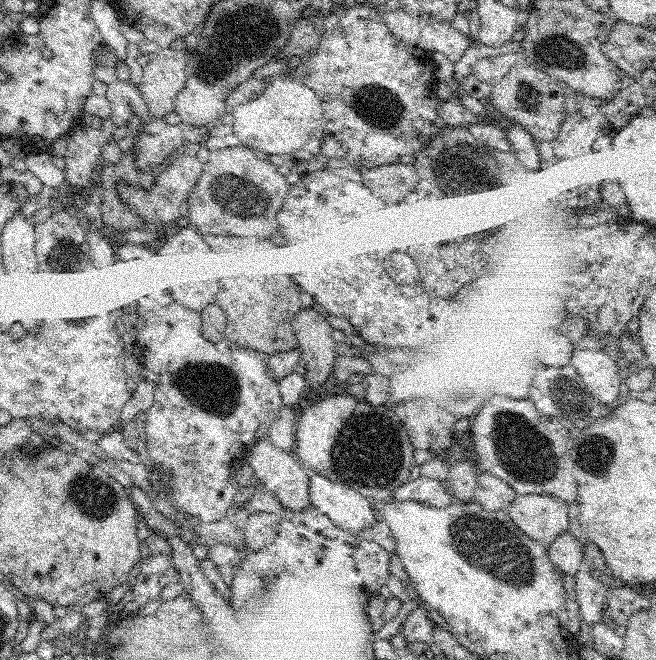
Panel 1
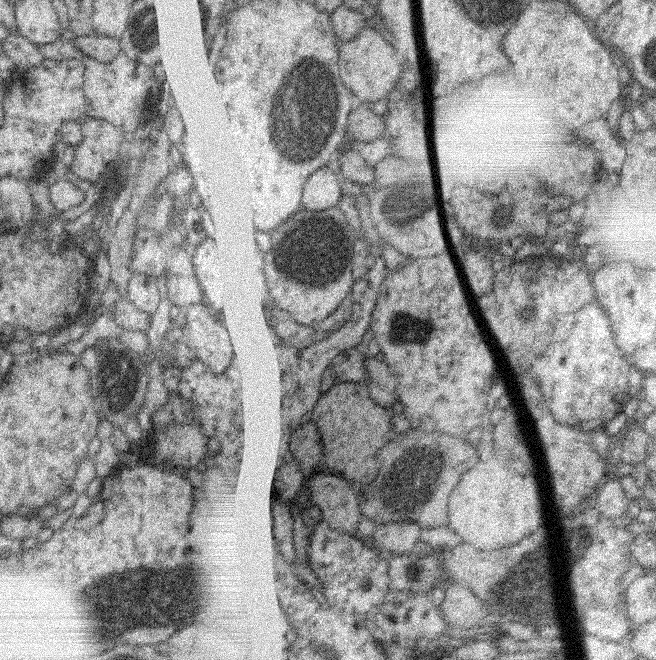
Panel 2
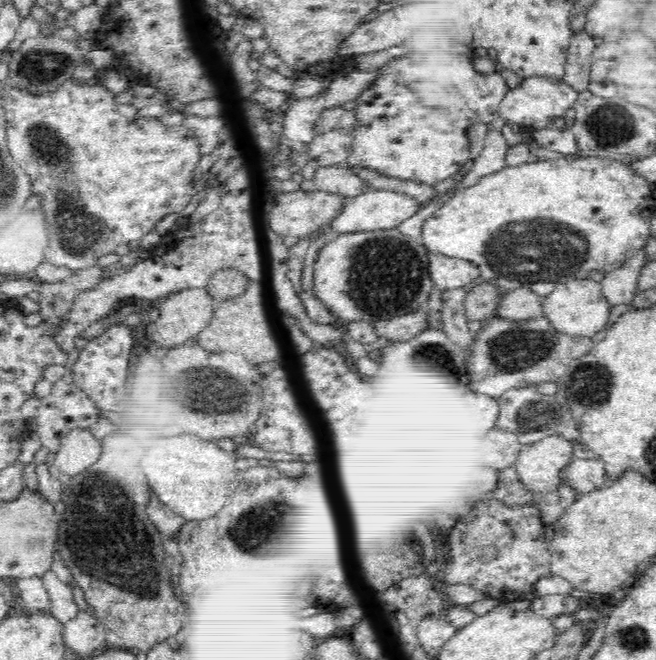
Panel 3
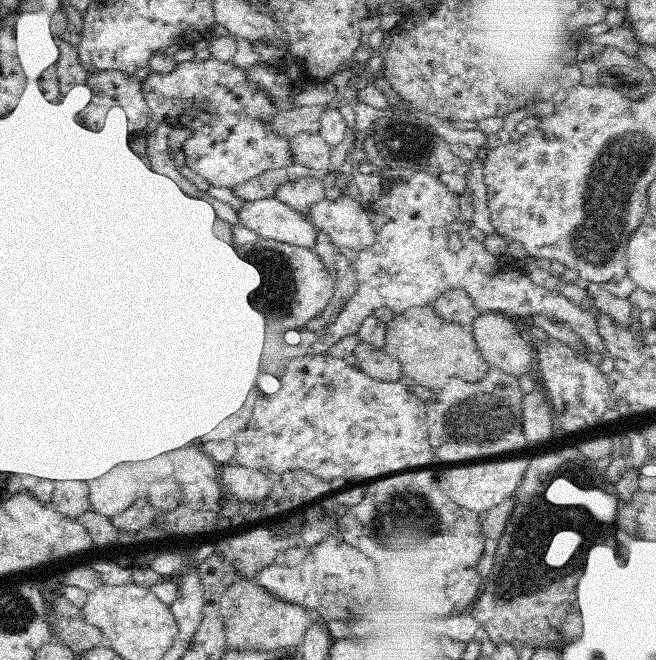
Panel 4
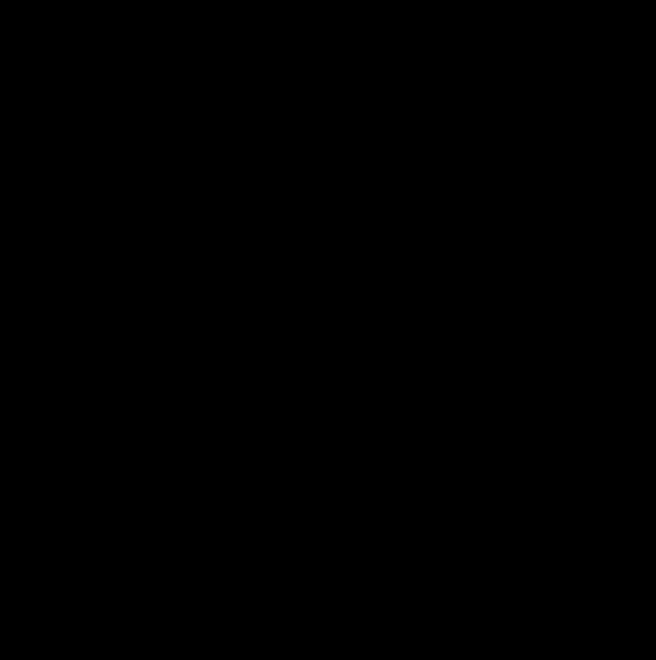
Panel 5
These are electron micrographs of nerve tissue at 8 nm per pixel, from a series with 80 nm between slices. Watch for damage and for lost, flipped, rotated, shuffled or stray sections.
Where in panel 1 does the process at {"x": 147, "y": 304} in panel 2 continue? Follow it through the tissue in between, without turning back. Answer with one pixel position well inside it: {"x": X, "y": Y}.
{"x": 261, "y": 529}

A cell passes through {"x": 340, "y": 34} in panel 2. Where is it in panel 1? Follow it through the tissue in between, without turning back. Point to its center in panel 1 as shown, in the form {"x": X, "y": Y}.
{"x": 565, "y": 552}

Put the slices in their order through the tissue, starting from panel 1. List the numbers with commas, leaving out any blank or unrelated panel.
1, 3, 4, 2

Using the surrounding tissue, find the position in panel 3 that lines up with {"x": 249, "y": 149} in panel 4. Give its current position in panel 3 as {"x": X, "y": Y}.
{"x": 396, "y": 145}

